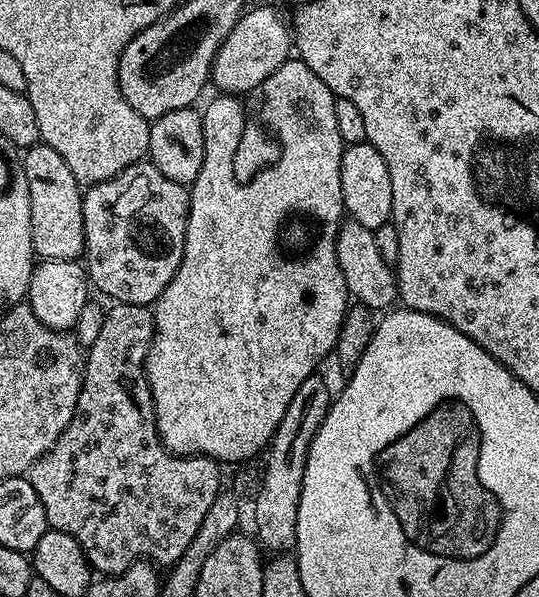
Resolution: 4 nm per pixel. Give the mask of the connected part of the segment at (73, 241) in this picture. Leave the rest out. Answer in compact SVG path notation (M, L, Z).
M35 144L25 151L26 159L20 166L26 175L28 196L32 204L32 244L34 253L45 260L78 260L86 248L84 212L82 211L83 187L64 164L60 152L51 146Z

